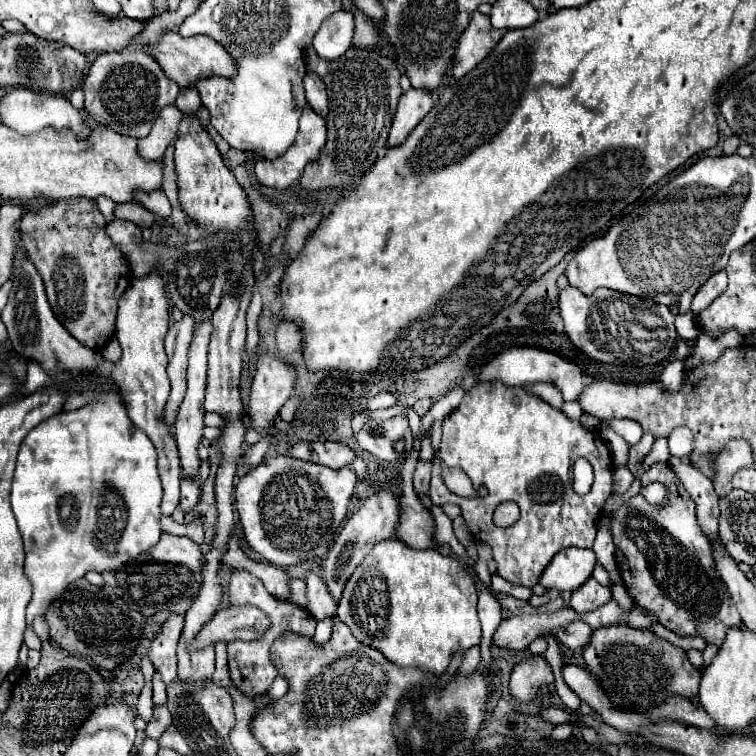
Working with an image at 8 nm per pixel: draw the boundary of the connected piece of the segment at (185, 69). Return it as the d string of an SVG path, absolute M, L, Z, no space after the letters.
M165 30L165 34L161 34L161 38L155 40L149 46L149 50L151 50L149 54L153 54L153 58L157 60L157 64L161 66L161 70L169 78L173 78L181 88L187 88L197 78L205 78L205 76L211 76L211 74L231 78L233 72L235 72L233 60L229 58L229 52L223 46L219 46L217 42L213 42L213 38L207 38L207 36L183 38L179 32Z

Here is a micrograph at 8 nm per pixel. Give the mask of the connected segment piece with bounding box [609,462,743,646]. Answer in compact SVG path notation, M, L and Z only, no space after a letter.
M657 462L641 474L641 486L651 482L661 482L667 488L665 506L651 506L637 494L611 514L609 530L625 588L639 606L655 612L659 622L671 632L679 636L701 636L709 644L721 646L727 630L743 622L713 566L711 542L697 524L695 502L665 462Z

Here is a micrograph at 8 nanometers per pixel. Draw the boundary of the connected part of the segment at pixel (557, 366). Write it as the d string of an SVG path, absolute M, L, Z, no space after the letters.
M513 346L488 361L483 366L483 370L479 372L477 382L491 384L497 380L503 382L505 386L525 386L525 384L533 384L533 382L551 382L561 390L563 400L575 400L577 394L581 394L581 386L585 386L585 376L581 372L581 368L577 368L577 364L567 362L553 352L536 347Z

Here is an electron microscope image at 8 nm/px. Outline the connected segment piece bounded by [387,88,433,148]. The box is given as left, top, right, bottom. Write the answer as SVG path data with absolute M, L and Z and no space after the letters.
M407 90L397 106L393 124L391 124L391 132L389 132L389 140L387 140L387 148L399 146L407 140L407 136L411 134L411 130L427 116L427 112L433 108L433 94L427 90Z

